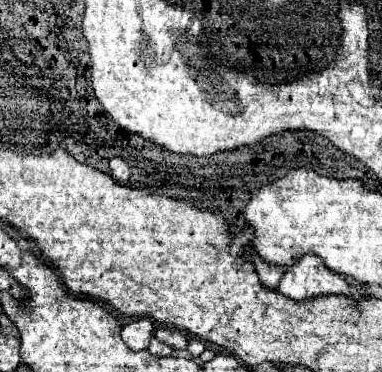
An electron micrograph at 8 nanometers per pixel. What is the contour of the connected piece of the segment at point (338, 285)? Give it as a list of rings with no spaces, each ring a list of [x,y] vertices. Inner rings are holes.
[[[314,255],[300,257],[294,267],[286,269],[278,291],[290,299],[302,301],[318,295],[348,295],[350,285],[334,271],[326,269],[324,261]]]

